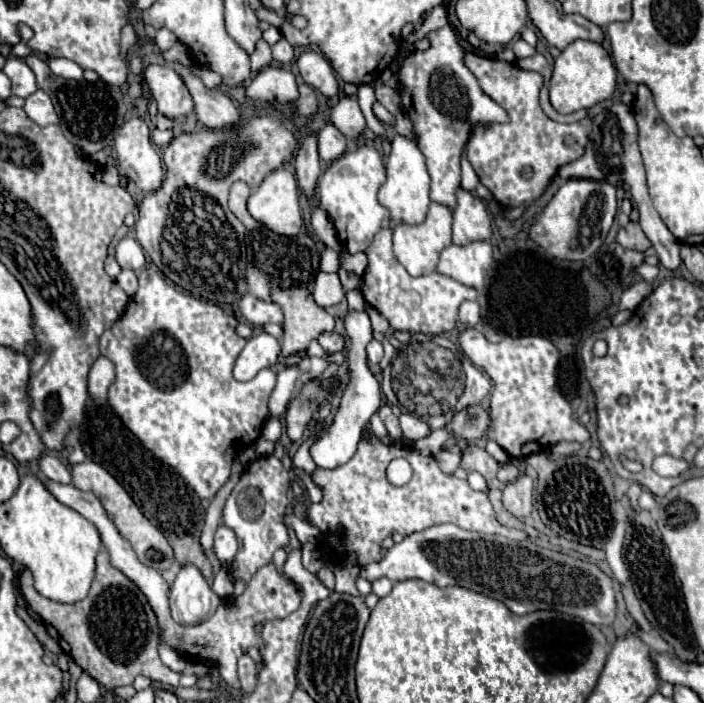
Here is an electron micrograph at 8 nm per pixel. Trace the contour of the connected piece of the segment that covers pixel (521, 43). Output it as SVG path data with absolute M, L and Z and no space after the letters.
M519 38L519 40L515 40L511 48L513 48L513 52L515 52L515 56L517 56L517 58L527 58L527 56L533 56L533 54L537 52L531 44L527 44L527 42L525 42L525 40L521 40L521 38Z

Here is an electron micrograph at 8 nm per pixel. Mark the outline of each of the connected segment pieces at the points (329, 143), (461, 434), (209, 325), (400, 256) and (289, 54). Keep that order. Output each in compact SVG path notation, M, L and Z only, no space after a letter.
M327 124L321 132L319 132L319 156L325 162L333 162L339 156L343 156L343 152L347 150L347 140L345 136L333 126Z
M475 404L475 406L469 406L469 408L457 412L447 428L451 430L451 434L455 438L461 438L467 442L477 442L487 436L489 424L491 424L489 410L481 408L481 404Z
M145 268L139 272L139 290L137 294L129 300L129 306L127 310L123 312L123 316L103 332L101 336L101 354L107 356L113 364L115 364L115 370L117 370L117 378L115 382L109 386L109 404L111 408L117 412L117 416L123 420L123 424L143 442L145 448L149 448L163 464L171 466L193 490L199 498L213 498L217 494L217 490L225 484L225 480L229 480L229 472L231 472L231 464L235 460L235 456L243 450L243 448L249 448L261 434L261 428L263 424L267 422L267 400L275 388L275 382L277 382L277 372L271 368L261 370L257 376L255 376L255 382L237 382L233 378L233 364L235 364L235 358L237 354L241 352L241 348L245 346L245 338L239 338L235 334L235 326L237 326L237 320L233 314L225 312L221 306L217 304L211 304L211 302L201 302L197 298L193 298L191 294L187 292L179 292L175 290L175 286L169 286L165 282L165 278L155 270L155 268Z
M431 202L427 220L419 226L407 226L407 224L399 224L393 230L393 252L395 258L405 266L405 270L411 276L425 276L435 272L439 254L451 244L451 210L443 204Z
M281 38L277 44L271 46L271 54L273 54L273 60L277 62L291 62L293 60L293 46Z

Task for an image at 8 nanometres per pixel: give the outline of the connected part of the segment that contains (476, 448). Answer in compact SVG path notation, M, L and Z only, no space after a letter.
M469 444L463 450L463 460L461 460L461 468L465 468L467 472L471 470L479 470L481 474L491 474L493 464L497 464L479 444Z

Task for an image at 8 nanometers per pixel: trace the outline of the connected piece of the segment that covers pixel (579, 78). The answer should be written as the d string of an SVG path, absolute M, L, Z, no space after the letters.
M575 40L555 60L549 84L549 100L557 112L571 114L611 98L611 94L615 92L615 84L617 84L617 70L613 66L613 60L609 58L609 52L597 42Z

